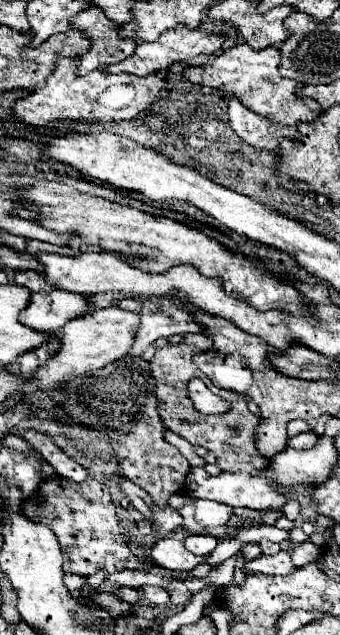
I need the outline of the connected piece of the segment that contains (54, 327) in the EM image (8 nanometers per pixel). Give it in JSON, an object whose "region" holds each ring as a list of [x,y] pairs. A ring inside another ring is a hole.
{"region":[[[61,289],[39,291],[31,293],[29,305],[23,311],[23,315],[19,315],[19,321],[35,331],[55,333],[67,321],[79,317],[85,311],[87,311],[87,299],[83,295]]]}

